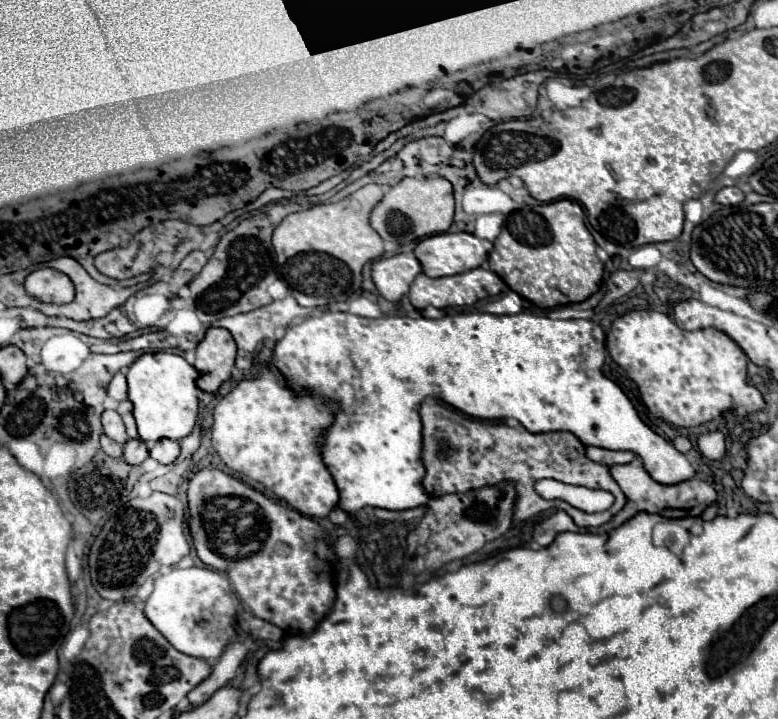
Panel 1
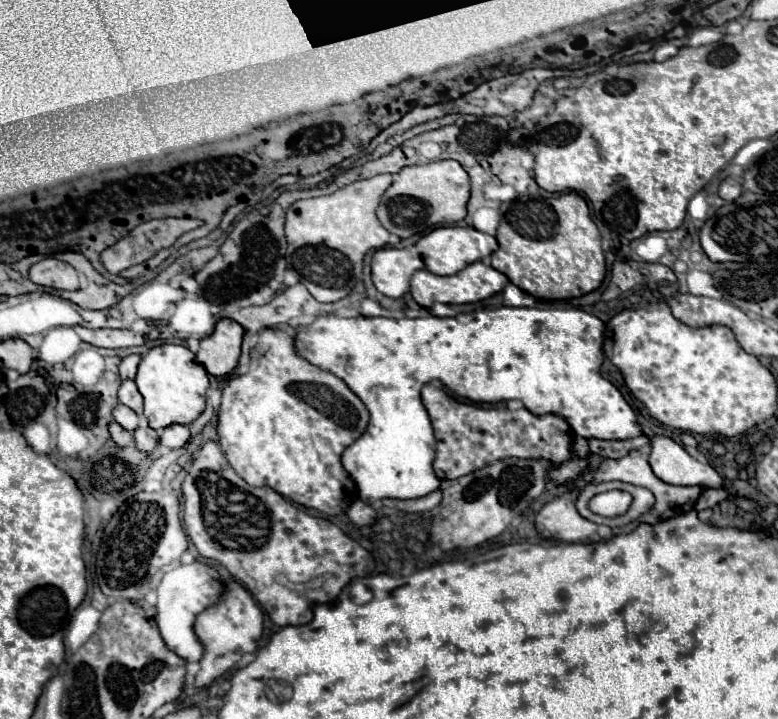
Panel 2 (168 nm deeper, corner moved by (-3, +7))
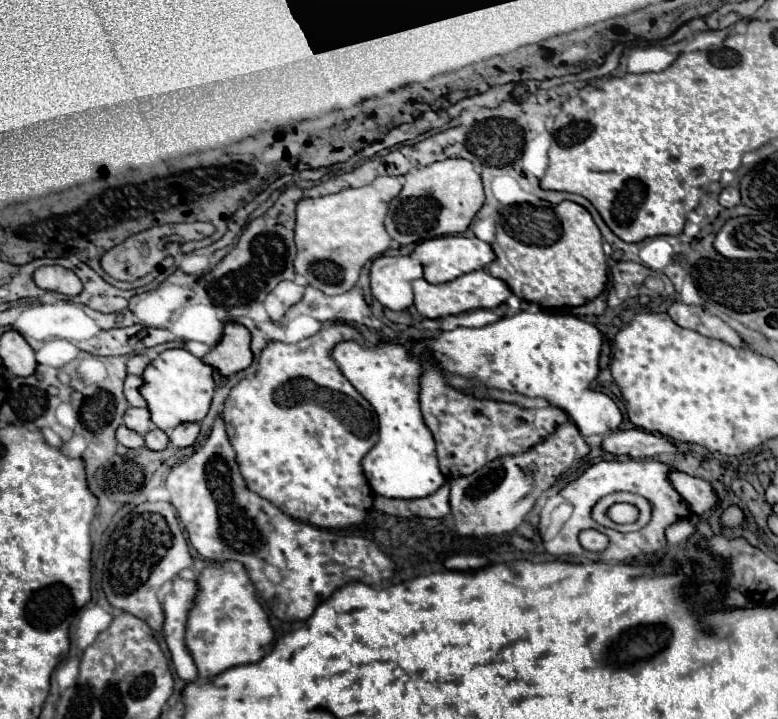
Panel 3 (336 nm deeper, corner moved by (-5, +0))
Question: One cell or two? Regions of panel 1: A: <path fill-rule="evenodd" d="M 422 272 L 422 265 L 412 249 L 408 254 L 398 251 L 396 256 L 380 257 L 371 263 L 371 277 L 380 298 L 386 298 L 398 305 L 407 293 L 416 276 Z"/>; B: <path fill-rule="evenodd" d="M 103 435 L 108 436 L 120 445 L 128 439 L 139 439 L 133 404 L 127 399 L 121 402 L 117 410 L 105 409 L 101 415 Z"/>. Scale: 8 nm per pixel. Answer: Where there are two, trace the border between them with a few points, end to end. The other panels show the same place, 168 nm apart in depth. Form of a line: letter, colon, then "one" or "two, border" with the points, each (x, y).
A: one
B: two, border (117, 410), (123, 424), (128, 438)

